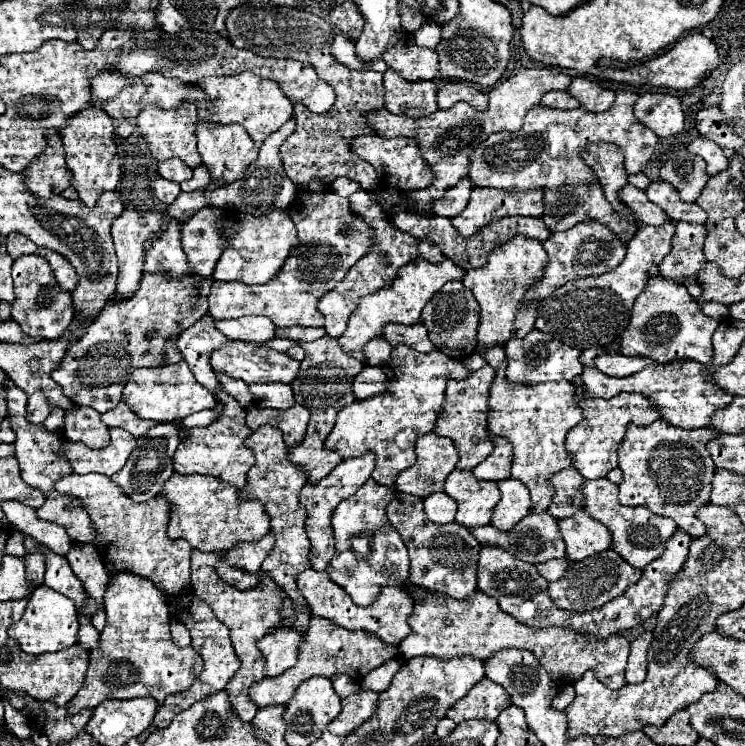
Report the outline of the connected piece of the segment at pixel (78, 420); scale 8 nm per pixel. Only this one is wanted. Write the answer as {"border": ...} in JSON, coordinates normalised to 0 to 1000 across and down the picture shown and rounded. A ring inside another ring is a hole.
{"border":[[[105,543],[97,551],[89,551],[86,583],[94,591],[110,591],[123,602],[137,602],[148,588],[148,578],[140,578],[134,554],[126,551],[123,546]]]}

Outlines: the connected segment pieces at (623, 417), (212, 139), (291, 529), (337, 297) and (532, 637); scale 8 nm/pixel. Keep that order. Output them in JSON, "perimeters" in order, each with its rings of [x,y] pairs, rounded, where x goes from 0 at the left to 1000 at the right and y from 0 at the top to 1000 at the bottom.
{"perimeters":[[[[832,527],[821,535],[779,535],[779,546],[784,551],[784,562],[762,578],[760,599],[768,610],[768,626],[773,626],[784,642],[808,642],[830,626],[827,605],[838,588],[843,567],[872,570],[889,559],[886,551],[881,551],[881,546],[875,546],[875,540],[859,527]]],[[[263,165],[263,181],[266,181],[266,205],[271,210],[271,218],[279,224],[285,240],[298,245],[314,245],[325,237],[328,227],[344,213],[346,194],[333,184],[328,170],[322,168],[301,168],[301,170],[279,170],[277,165]]],[[[349,572],[344,578],[336,580],[336,586],[328,591],[328,597],[333,602],[341,605],[341,623],[333,631],[333,645],[330,650],[322,655],[323,668],[338,668],[352,672],[360,690],[365,693],[362,701],[362,712],[368,714],[368,733],[362,739],[362,744],[354,749],[352,755],[352,765],[360,768],[360,773],[365,773],[368,782],[373,782],[379,787],[379,792],[392,803],[392,808],[397,808],[397,814],[413,814],[413,808],[408,806],[408,800],[403,798],[400,787],[397,787],[397,771],[405,768],[408,763],[413,763],[413,744],[416,744],[416,725],[411,717],[411,688],[408,680],[400,672],[403,655],[411,647],[408,631],[403,626],[392,626],[392,621],[387,618],[387,599],[379,591],[379,583],[370,572]]],[[[494,256],[475,259],[470,264],[470,277],[472,277],[472,286],[483,288],[494,299],[494,304],[499,304],[502,328],[499,328],[499,336],[494,336],[494,342],[489,342],[489,347],[483,347],[483,353],[478,353],[478,358],[472,358],[472,363],[467,363],[467,369],[440,395],[435,395],[427,406],[427,417],[438,428],[435,441],[443,452],[456,452],[464,444],[467,425],[481,412],[483,398],[489,398],[491,393],[510,390],[510,385],[515,385],[515,379],[526,379],[526,374],[532,374],[532,363],[537,358],[542,358],[545,353],[550,353],[558,345],[574,347],[574,353],[593,353],[596,350],[593,336],[580,323],[574,323],[574,320],[564,323],[564,320],[526,304],[526,296],[521,296],[526,291],[510,277],[510,272],[505,267],[497,264]]],[[[639,790],[639,798],[615,808],[615,803],[601,803],[601,798],[569,792],[566,803],[556,806],[556,819],[548,827],[553,849],[537,862],[537,878],[542,883],[564,878],[585,878],[591,883],[607,883],[617,878],[631,878],[636,883],[658,883],[671,870],[706,870],[728,889],[744,916],[773,916],[787,899],[800,899],[800,908],[811,910],[811,918],[830,924],[840,918],[838,897],[846,875],[846,862],[835,851],[819,851],[805,859],[787,859],[781,849],[757,840],[714,843],[698,838],[693,830],[679,824],[666,803],[650,798]]]]}

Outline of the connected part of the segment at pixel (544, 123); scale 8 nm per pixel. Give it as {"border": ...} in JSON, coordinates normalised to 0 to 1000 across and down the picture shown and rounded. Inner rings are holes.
{"border":[[[832,122],[816,149],[792,151],[784,146],[736,146],[717,143],[703,157],[703,168],[693,178],[658,181],[631,213],[631,243],[636,251],[660,251],[674,256],[711,256],[711,253],[746,253],[757,245],[795,245],[797,229],[779,213],[779,202],[789,192],[824,192],[838,202],[840,232],[859,232],[872,208],[878,205],[883,184],[864,168],[859,168],[848,151],[856,133],[851,122]]]}

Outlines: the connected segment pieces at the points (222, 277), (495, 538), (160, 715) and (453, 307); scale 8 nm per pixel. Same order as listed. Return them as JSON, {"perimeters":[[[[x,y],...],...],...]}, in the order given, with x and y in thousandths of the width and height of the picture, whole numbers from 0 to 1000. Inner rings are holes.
{"perimeters":[[[[321,283],[307,286],[303,302],[298,304],[301,320],[306,320],[306,331],[298,336],[285,371],[290,377],[325,377],[330,382],[352,382],[360,379],[384,350],[384,342],[400,326],[397,304],[387,291],[387,283],[365,283],[352,291],[328,288]]],[[[730,685],[730,688],[709,688],[698,701],[693,701],[693,706],[687,706],[687,712],[668,712],[666,706],[658,706],[658,704],[636,706],[631,712],[634,712],[634,717],[639,720],[642,728],[647,728],[647,731],[658,728],[658,731],[674,733],[685,744],[690,744],[690,747],[695,747],[701,752],[709,752],[709,755],[725,755],[725,752],[760,747],[757,725],[752,723],[752,712],[749,712],[749,696],[738,693],[736,685]]],[[[250,795],[250,798],[242,798],[242,803],[231,800],[226,803],[226,811],[228,811],[228,824],[236,827],[239,832],[244,832],[252,846],[255,846],[255,854],[258,854],[258,867],[266,873],[266,878],[274,883],[274,897],[268,902],[268,908],[263,910],[263,916],[247,926],[247,929],[236,929],[236,932],[228,932],[215,948],[212,948],[212,956],[207,958],[207,972],[212,977],[220,977],[228,972],[231,961],[239,958],[242,953],[252,950],[255,945],[266,942],[266,940],[274,940],[279,932],[290,929],[290,926],[298,926],[303,918],[306,918],[306,910],[311,910],[311,905],[319,899],[322,894],[322,886],[311,870],[311,862],[309,862],[309,854],[306,854],[306,843],[285,824],[285,816],[279,814],[279,808],[268,806],[263,798],[258,795]]],[[[601,377],[569,412],[569,422],[564,425],[566,433],[574,441],[577,457],[585,462],[588,471],[596,471],[596,476],[607,481],[626,481],[639,471],[639,444],[644,433],[644,412],[628,390],[620,377]]]]}

